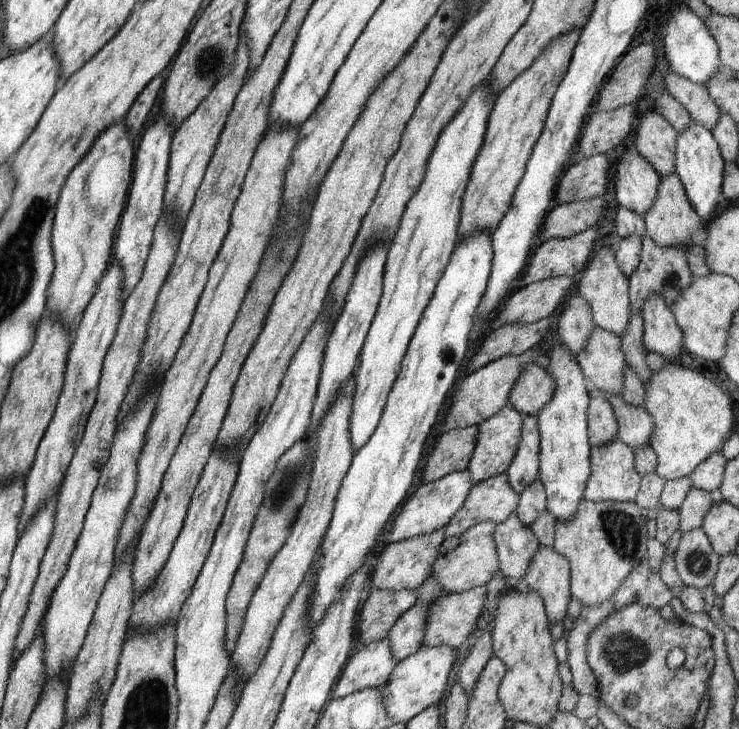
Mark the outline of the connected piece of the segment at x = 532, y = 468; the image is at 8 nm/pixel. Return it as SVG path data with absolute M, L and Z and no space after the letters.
M524 416L522 420L522 440L516 456L508 468L507 476L510 487L521 494L539 479L540 474L540 432L536 417Z

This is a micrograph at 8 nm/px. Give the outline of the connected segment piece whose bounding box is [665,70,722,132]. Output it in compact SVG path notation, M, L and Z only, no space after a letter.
M668 71L665 77L666 91L686 108L694 122L712 132L722 113L712 101L705 86L690 82L680 74Z

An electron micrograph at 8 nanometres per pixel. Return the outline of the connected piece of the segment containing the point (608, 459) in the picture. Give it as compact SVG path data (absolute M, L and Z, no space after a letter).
M619 439L612 444L594 446L590 452L590 480L586 484L583 498L591 502L635 502L640 490L641 477L634 467L634 450Z

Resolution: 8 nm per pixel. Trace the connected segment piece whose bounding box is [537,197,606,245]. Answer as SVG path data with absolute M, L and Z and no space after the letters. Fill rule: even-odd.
M604 197L560 205L554 204L546 216L537 245L554 238L571 238L595 227L601 219L601 212L604 212L604 208L606 208Z

